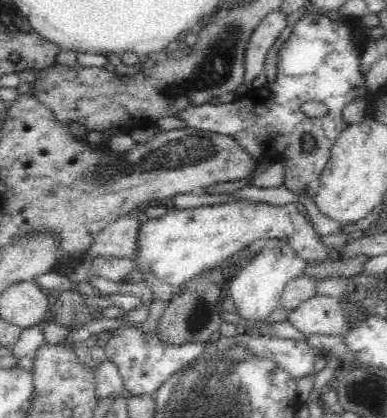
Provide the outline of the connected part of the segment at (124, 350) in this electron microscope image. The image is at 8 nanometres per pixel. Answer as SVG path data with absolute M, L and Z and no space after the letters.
M135 328L117 329L113 336L108 339L105 346L106 358L114 362L119 367L119 373L126 388L131 395L149 394L154 392L177 371L181 371L189 364L193 363L203 352L205 344L179 344L177 346L164 344L157 333L152 334L152 338L145 337L141 330Z

